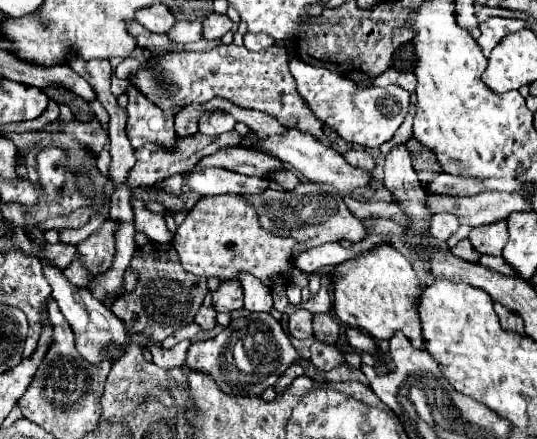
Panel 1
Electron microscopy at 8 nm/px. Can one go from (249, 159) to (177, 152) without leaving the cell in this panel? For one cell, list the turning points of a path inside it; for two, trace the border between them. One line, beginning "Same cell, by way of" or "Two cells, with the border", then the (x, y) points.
Two cells, with the border (197, 166), (201, 158), (211, 155), (212, 153), (215, 153), (218, 149), (241, 146)

